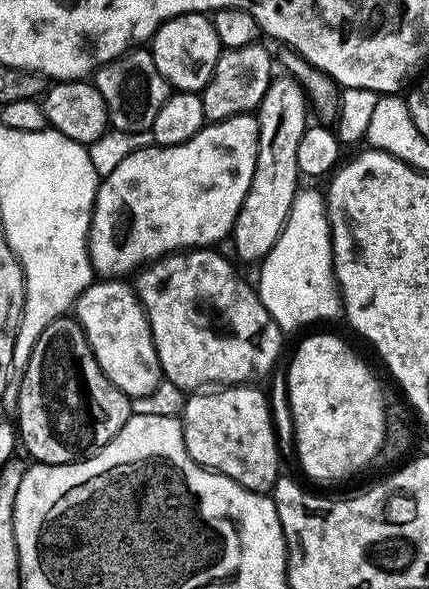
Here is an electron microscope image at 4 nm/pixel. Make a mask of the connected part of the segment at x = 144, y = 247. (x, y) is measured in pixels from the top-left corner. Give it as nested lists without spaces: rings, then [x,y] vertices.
[[[249,113],[205,124],[192,138],[176,146],[148,144],[144,150],[125,155],[108,174],[106,171],[95,191],[91,232],[87,236],[90,269],[99,276],[123,276],[126,270],[134,271],[172,252],[219,244],[215,242],[221,241],[226,234],[228,237],[235,229],[245,192],[249,192],[253,180],[258,147],[259,119]]]

